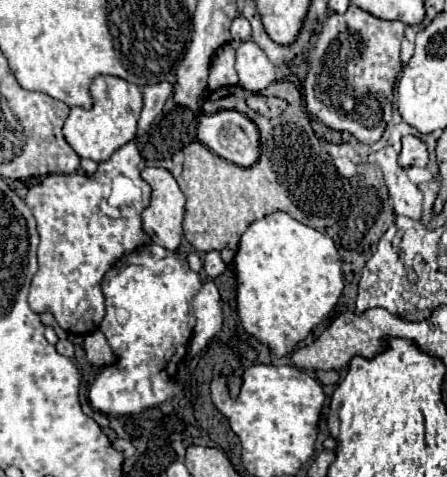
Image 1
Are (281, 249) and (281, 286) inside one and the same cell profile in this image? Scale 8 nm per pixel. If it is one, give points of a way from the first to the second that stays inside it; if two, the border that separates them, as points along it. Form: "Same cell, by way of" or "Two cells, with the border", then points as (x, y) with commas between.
Same cell, by way of (295, 267)

